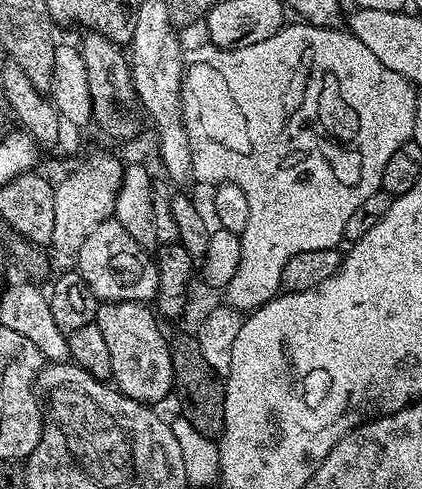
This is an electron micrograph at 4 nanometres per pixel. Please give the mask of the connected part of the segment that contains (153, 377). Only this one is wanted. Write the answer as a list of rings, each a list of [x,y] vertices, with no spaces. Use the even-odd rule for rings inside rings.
[[[101,303],[98,306],[95,324],[103,333],[103,341],[107,341],[107,353],[111,353],[112,382],[117,382],[117,387],[129,399],[137,399],[141,405],[157,405],[160,399],[165,399],[174,390],[173,366],[167,339],[161,336],[157,328],[158,316],[143,303]]]

